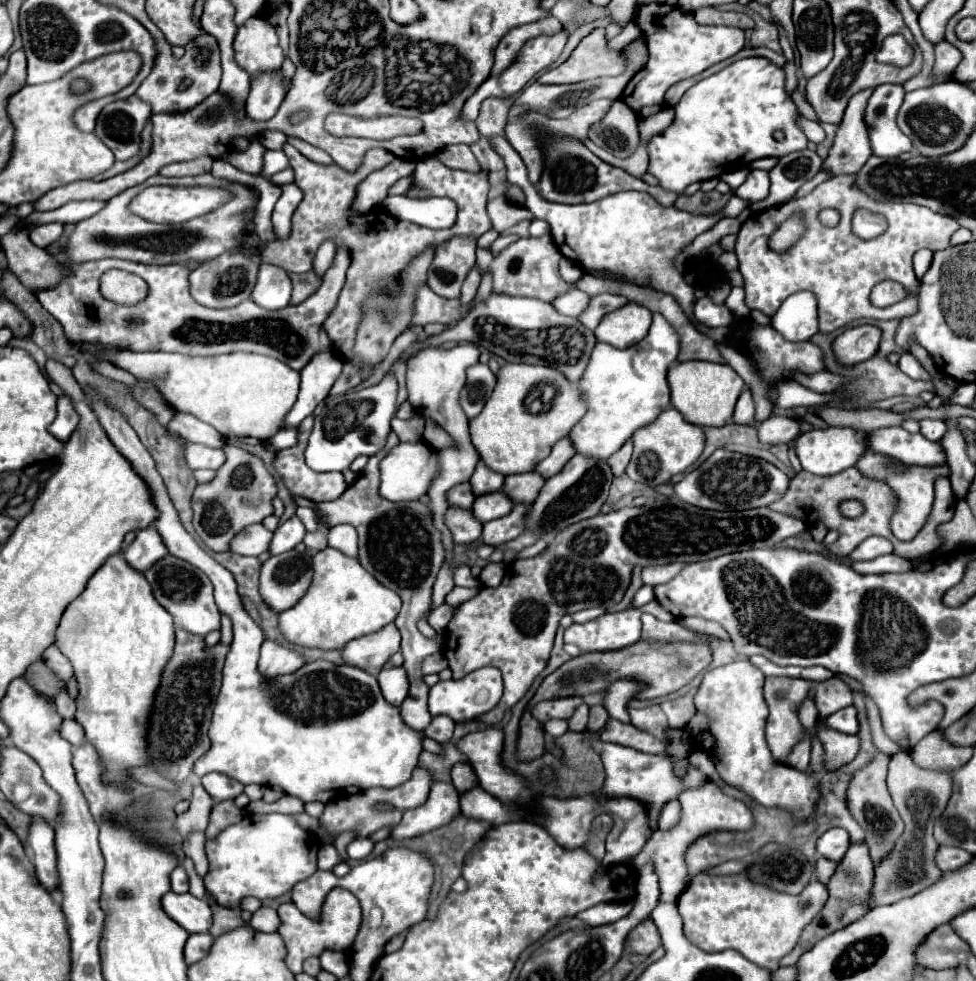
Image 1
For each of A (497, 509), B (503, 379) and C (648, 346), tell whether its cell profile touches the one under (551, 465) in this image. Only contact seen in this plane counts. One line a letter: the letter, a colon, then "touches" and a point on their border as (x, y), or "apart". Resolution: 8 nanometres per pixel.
A: apart
B: touches (550, 452)
C: touches (571, 444)

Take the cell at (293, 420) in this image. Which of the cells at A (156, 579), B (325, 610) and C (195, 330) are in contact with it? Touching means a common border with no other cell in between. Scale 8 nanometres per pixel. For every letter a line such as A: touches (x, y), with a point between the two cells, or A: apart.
A: apart
B: apart
C: touches (315, 355)

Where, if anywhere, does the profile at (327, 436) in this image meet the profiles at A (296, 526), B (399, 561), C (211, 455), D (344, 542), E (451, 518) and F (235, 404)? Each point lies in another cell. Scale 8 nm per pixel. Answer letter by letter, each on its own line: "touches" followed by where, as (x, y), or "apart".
A: apart
B: touches (382, 448)
C: apart
D: apart
E: apart
F: apart

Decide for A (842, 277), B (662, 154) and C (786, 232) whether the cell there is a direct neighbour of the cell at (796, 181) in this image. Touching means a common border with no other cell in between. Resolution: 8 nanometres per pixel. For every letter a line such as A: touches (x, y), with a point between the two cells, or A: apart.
A: touches (772, 206)
B: touches (792, 151)
C: apart

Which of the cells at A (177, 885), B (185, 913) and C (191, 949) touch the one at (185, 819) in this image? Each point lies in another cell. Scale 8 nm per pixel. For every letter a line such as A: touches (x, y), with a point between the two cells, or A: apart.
A: apart
B: apart
C: apart

